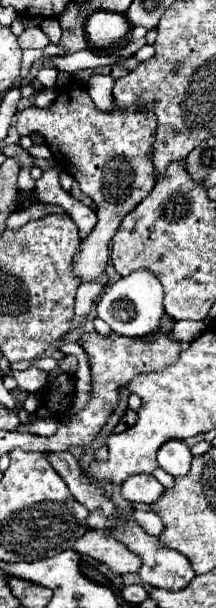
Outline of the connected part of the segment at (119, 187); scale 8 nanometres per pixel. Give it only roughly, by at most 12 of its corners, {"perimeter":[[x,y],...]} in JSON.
{"perimeter":[[76,78],[18,114],[96,204],[74,272],[104,272],[122,218],[156,184],[156,116],[102,112]]}

